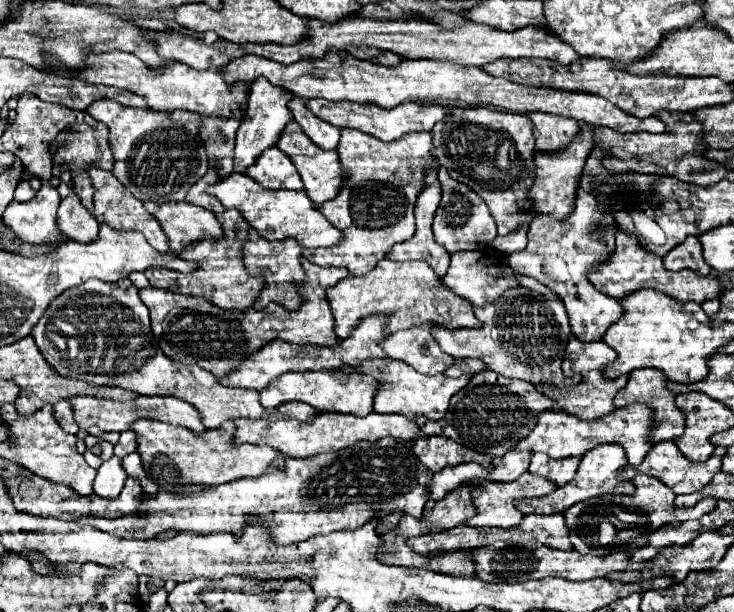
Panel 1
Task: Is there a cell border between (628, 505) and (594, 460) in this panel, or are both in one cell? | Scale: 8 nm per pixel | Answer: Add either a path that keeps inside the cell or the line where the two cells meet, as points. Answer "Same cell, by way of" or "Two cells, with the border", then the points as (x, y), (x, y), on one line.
Two cells, with the border (565, 512), (570, 506), (578, 502), (583, 502), (602, 494), (632, 494)

